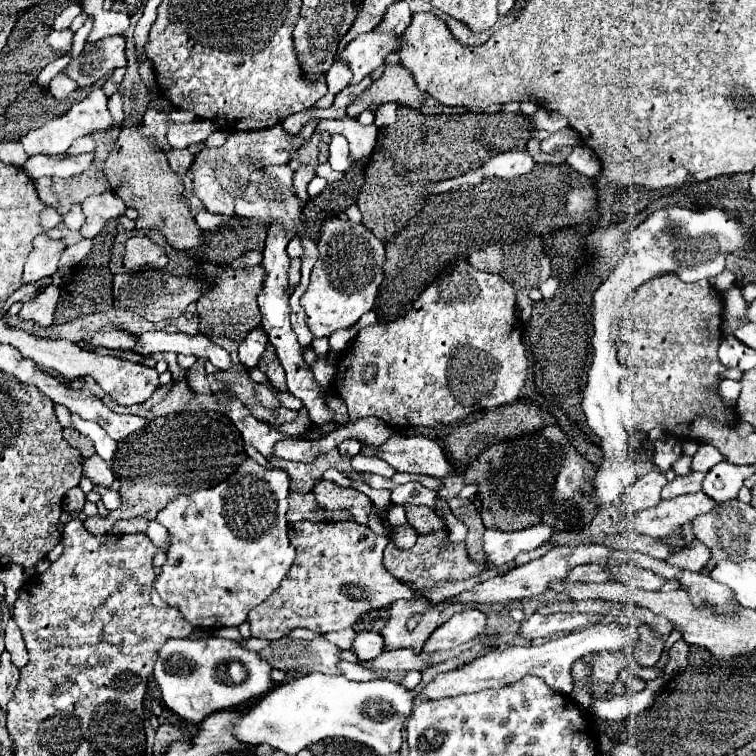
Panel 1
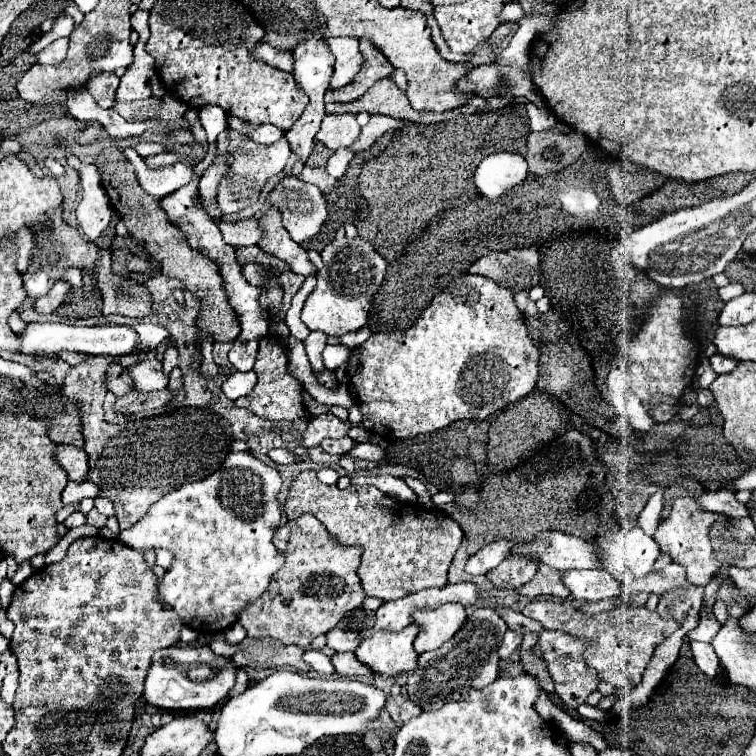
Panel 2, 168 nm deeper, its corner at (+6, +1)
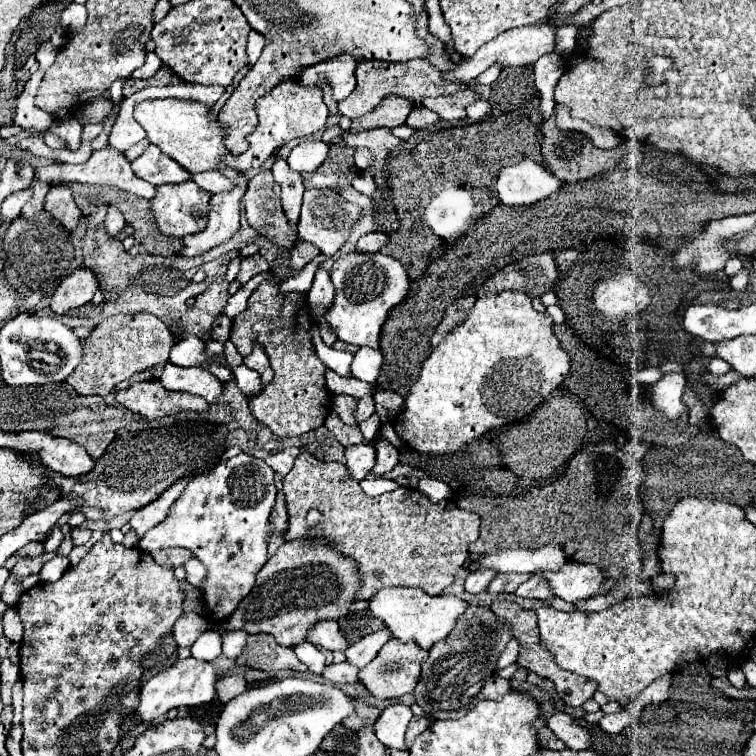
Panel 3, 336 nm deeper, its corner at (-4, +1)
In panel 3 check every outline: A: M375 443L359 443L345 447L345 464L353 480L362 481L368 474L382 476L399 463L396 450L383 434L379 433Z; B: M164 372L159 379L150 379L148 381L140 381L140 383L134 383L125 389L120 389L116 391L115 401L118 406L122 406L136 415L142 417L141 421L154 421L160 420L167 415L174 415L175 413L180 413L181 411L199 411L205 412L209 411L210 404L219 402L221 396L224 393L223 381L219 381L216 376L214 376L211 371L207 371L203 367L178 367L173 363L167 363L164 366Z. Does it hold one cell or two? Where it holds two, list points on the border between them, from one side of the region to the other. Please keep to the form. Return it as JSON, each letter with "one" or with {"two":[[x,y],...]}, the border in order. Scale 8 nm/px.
{"A":{"two":[[373,444],[375,461],[371,468],[371,473]]},"B":{"two":[[159,379],[168,390],[185,391],[201,396],[209,404]]}}

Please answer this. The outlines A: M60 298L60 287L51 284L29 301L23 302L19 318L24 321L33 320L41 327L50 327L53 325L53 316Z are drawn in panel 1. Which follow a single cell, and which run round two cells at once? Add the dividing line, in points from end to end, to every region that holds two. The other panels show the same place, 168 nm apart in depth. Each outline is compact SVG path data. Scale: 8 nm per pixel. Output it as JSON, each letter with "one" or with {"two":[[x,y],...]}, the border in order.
{"A":"one"}

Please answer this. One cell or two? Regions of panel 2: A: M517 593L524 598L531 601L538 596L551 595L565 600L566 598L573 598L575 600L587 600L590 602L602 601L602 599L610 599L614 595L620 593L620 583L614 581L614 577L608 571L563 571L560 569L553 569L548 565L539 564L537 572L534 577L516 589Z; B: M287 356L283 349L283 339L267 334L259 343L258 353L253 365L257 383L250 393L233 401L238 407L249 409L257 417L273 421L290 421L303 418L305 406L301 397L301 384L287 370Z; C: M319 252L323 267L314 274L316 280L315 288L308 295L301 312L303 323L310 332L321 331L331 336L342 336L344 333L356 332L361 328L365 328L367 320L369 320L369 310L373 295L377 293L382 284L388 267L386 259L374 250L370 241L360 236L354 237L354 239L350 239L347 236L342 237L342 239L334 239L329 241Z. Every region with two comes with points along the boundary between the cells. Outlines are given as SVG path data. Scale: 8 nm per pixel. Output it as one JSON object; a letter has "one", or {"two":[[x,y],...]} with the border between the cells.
{"A":{"two":[[564,571],[562,573],[562,582],[569,590],[571,597]]},"B":"one","C":"one"}

